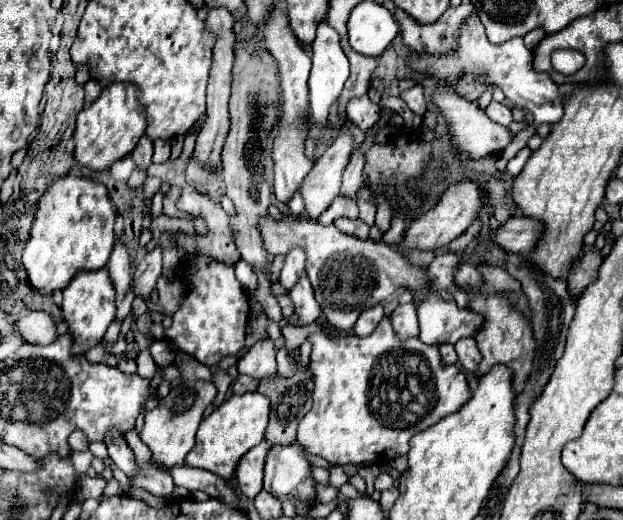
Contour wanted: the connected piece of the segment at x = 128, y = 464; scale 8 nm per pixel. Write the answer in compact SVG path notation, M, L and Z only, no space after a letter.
M107 434L105 444L107 444L109 456L117 468L121 468L127 476L135 476L139 472L139 464L135 460L129 444L125 442L123 434Z

